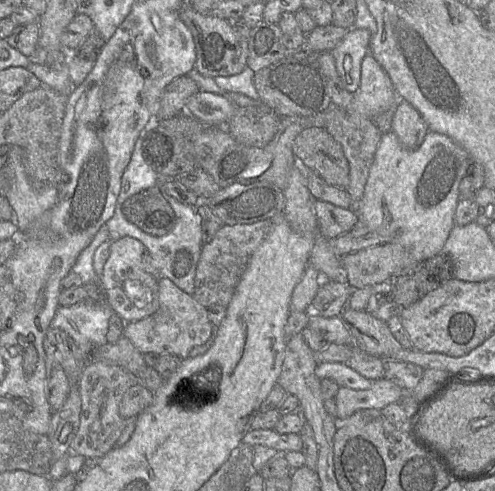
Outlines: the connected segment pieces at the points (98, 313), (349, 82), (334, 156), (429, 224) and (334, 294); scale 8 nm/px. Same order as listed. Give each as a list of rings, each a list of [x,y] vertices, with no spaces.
[[[79,302],[59,306],[50,327],[65,331],[77,345],[91,343],[99,347],[107,343],[109,319],[113,313],[108,303]]]
[[[352,27],[332,51],[343,86],[351,93],[356,92],[360,86],[361,63],[369,53],[371,38],[369,30]]]
[[[304,128],[295,138],[292,151],[326,183],[344,189],[348,186],[349,163],[341,145],[324,128]]]
[[[392,131],[383,133],[375,153],[373,163],[370,167],[368,179],[364,189],[363,198],[361,202],[358,204],[358,211],[357,211],[358,225],[364,225],[369,229],[377,232],[378,234],[386,237],[386,239],[391,239],[392,242],[400,244],[410,253],[410,255],[417,262],[425,261],[441,253],[443,246],[449,236],[449,233],[455,225],[454,223],[455,210],[460,200],[459,183],[466,172],[468,158],[469,158],[468,153],[459,144],[457,144],[451,138],[434,131],[428,131],[422,144],[415,150],[409,150],[403,147],[399,142],[397,136]]]
[[[325,281],[314,298],[311,310],[323,317],[341,316],[354,289],[357,288],[351,288],[347,282]]]

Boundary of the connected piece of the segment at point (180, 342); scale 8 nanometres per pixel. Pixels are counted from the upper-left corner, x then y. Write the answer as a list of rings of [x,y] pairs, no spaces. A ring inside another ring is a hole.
[[[158,277],[158,300],[158,309],[152,315],[125,325],[123,335],[142,354],[170,354],[184,359],[195,347],[205,344],[214,334],[216,327],[208,317],[208,309],[166,277]]]

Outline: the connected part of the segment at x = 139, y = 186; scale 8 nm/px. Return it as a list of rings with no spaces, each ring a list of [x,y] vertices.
[[[137,138],[130,161],[121,178],[120,193],[116,205],[121,205],[130,196],[158,185],[158,174],[145,161],[142,152],[143,139]]]

